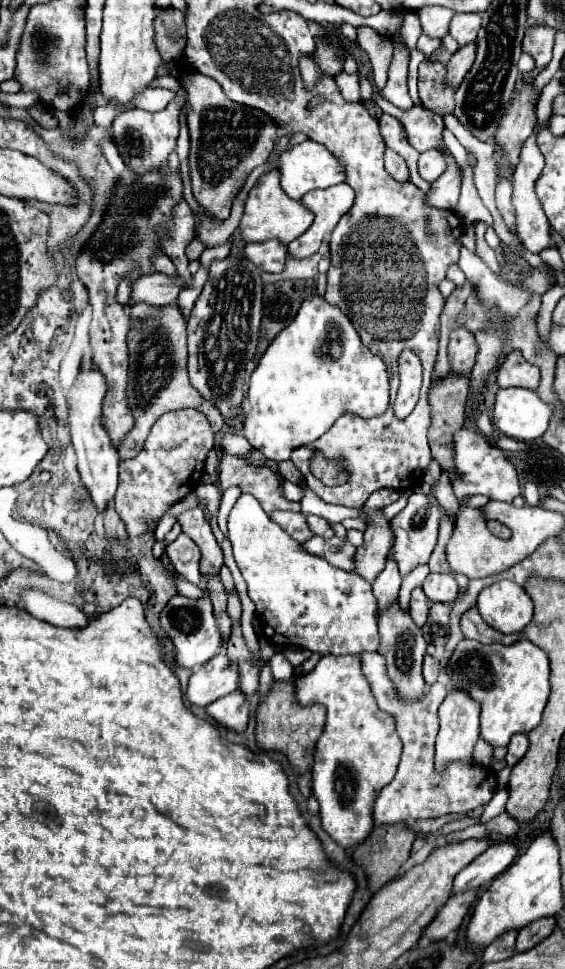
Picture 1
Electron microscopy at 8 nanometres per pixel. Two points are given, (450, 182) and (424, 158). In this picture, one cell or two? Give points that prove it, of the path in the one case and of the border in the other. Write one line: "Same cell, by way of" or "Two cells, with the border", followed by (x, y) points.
Two cells, with the border (430, 184), (433, 183), (433, 181), (436, 181), (445, 172), (446, 169), (444, 157), (441, 155), (441, 153), (439, 153), (439, 150), (437, 149)

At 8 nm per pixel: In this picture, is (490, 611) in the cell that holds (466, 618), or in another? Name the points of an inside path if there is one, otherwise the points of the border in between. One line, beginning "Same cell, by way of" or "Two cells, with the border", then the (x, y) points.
Two cells, with the border (476, 606), (483, 621), (493, 627), (493, 629), (504, 634), (521, 633)

